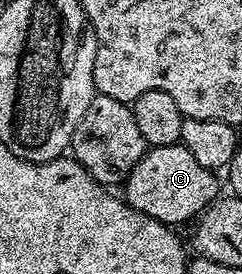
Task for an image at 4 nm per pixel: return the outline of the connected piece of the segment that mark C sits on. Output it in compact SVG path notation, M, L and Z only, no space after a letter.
M182 143L151 147L127 174L125 202L133 209L162 223L190 224L192 220L202 215L220 194L219 183L215 179L218 179L216 172L205 169L205 165L200 165L193 157L193 153L189 153L189 149L185 149Z

